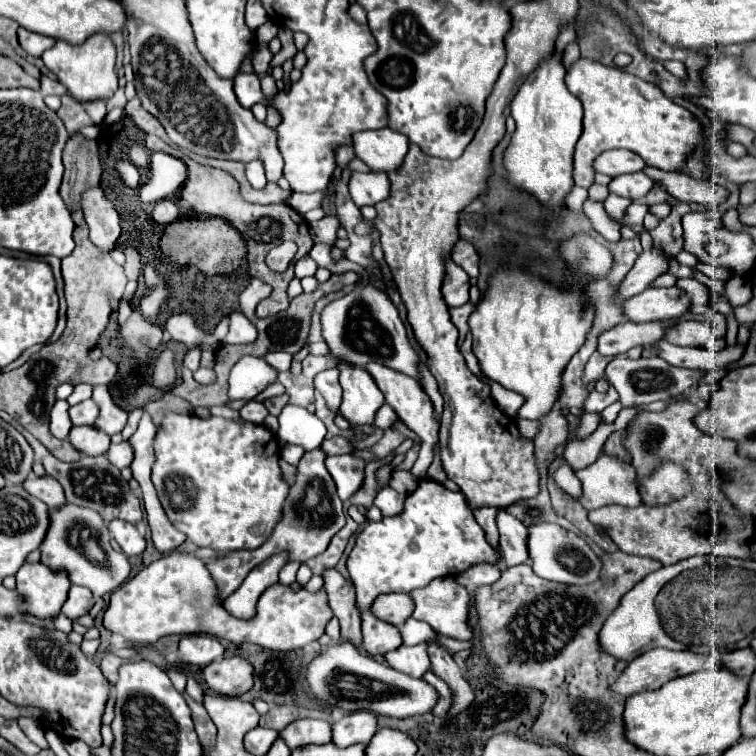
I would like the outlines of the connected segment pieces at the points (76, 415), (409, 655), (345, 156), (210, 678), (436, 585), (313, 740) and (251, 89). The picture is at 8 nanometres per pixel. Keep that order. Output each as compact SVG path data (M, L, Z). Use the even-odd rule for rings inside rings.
M89 398L89 400L85 400L85 402L77 404L77 406L71 406L69 416L71 416L73 426L81 426L81 424L93 426L97 416L99 416L99 406Z
M417 644L417 646L401 646L389 654L385 654L387 662L391 664L391 668L405 672L413 678L421 678L431 662L429 662L429 654L427 654L427 644Z
M341 146L341 148L337 148L337 166L339 166L341 170L345 170L353 158L355 158L355 152L353 152L351 146Z
M241 656L221 658L205 666L203 678L211 692L223 696L241 696L253 688L253 666Z
M453 576L435 578L431 584L413 590L411 596L413 596L413 602L415 602L413 618L427 622L441 636L455 638L455 640L471 640L473 638L473 628L469 626L471 596L469 596L469 590L463 588L461 584L457 584L457 580Z
M303 718L289 724L281 736L285 736L285 742L291 750L305 744L327 744L331 742L331 724L325 720Z
M237 74L235 76L235 96L245 106L251 108L257 102L263 102L263 90L255 74Z

